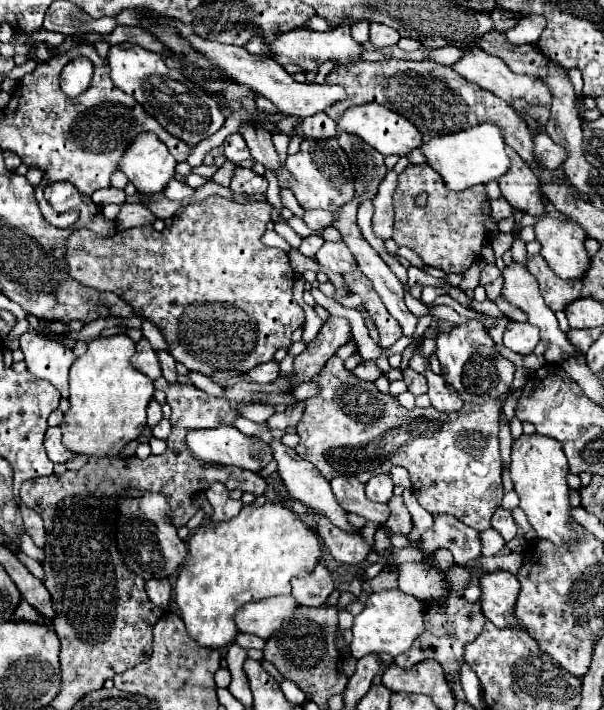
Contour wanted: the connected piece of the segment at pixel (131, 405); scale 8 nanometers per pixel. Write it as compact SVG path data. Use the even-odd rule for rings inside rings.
M128 335L102 337L88 343L86 355L70 367L70 409L64 413L62 443L68 451L86 457L118 457L122 449L146 429L146 407L154 385L136 371L130 357L136 343Z

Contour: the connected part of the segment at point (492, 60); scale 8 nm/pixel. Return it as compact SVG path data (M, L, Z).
M474 45L474 47L468 47L466 53L464 53L464 57L458 59L458 61L452 65L452 69L454 69L458 75L462 75L466 81L480 85L482 89L494 93L496 97L504 99L506 103L512 103L514 99L524 99L524 101L528 101L528 103L532 103L532 105L550 105L550 91L548 91L548 87L542 83L542 79L534 79L534 77L530 77L530 75L516 75L516 73L512 73L512 71L502 63L502 59L498 59L498 57L494 57L494 55L490 55L490 53L484 53L484 51L482 51L480 47L476 47L476 45Z

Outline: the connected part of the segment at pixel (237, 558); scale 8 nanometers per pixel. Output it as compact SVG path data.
M264 503L262 507L244 505L242 511L226 523L198 527L188 541L188 559L182 571L178 571L178 581L174 587L176 605L182 611L182 619L188 635L202 647L218 649L226 647L236 637L236 625L232 615L246 603L260 601L276 595L290 595L290 581L310 573L322 557L322 547L316 531L306 525L294 511L286 509L282 503Z

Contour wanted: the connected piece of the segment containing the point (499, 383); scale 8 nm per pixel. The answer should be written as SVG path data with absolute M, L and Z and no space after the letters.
M470 321L468 325L454 327L450 333L438 333L436 345L436 357L442 365L442 375L458 391L462 401L486 403L488 399L496 399L510 389L516 367L494 351L494 341L482 323Z

